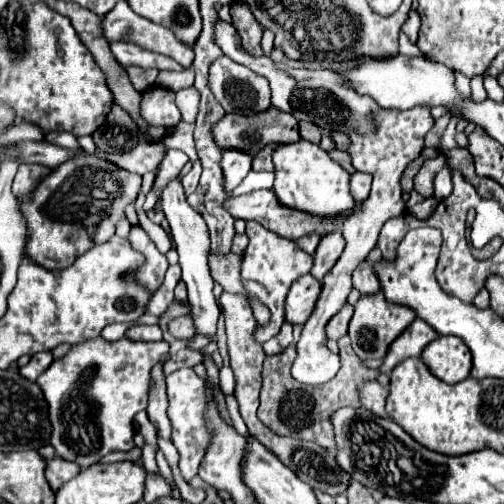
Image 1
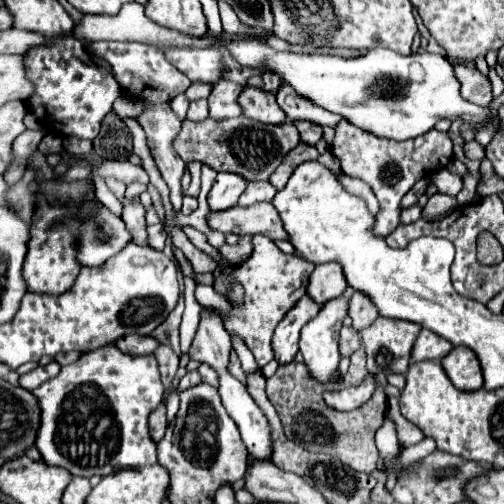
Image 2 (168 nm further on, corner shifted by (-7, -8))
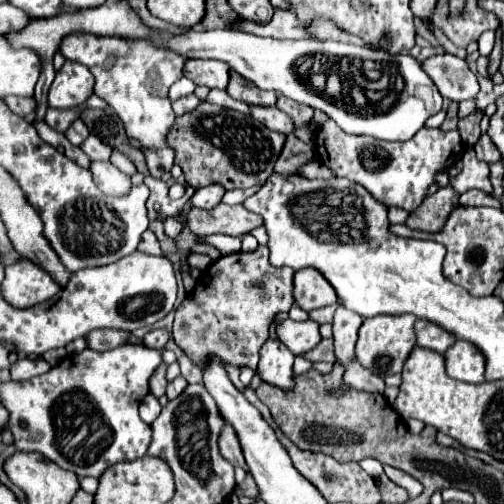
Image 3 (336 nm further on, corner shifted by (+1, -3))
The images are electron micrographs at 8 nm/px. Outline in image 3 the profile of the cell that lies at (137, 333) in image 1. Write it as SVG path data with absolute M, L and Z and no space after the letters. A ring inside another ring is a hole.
M96 329L90 331L84 339L88 343L88 349L92 349L92 351L108 351L108 349L124 345L128 335L130 333L122 330Z

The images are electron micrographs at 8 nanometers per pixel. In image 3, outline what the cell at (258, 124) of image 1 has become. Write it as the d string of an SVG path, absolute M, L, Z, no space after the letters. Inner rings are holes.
M208 101L200 103L194 111L176 117L168 131L168 145L176 153L176 165L182 167L184 179L190 187L218 183L226 191L264 185L274 171L274 163L282 151L286 135L270 131L256 119L232 109L222 109Z

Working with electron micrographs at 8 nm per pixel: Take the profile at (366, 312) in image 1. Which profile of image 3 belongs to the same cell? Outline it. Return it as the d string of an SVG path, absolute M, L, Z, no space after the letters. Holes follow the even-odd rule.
M376 315L372 319L364 319L360 327L360 337L356 343L356 355L360 359L360 365L376 373L378 377L386 377L392 373L400 373L404 361L408 359L410 351L416 345L416 333L414 333L414 315Z

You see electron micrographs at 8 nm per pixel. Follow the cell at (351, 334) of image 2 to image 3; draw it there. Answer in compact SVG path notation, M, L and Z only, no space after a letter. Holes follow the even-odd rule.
M322 339L312 351L308 351L308 355L302 355L304 359L316 363L316 361L326 361L326 363L334 363L336 355L334 355L334 343L332 339Z

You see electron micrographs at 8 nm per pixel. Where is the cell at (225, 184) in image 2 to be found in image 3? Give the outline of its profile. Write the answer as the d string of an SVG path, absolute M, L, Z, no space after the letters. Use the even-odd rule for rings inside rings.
M208 185L208 187L196 189L196 193L192 195L190 203L192 203L192 207L198 207L198 209L214 209L220 203L220 199L222 199L224 193L226 193L224 187L220 187L220 185Z

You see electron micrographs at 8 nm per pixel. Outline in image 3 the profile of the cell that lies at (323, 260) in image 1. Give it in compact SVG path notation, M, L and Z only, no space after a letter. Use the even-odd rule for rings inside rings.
M304 269L294 273L294 303L304 311L314 311L326 305L334 305L336 291L332 291L330 283L316 271Z

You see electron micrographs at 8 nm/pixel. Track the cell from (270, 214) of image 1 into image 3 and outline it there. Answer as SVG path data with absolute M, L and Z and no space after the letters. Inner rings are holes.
M220 203L218 207L206 211L206 209L190 209L186 213L188 227L194 235L206 237L212 233L222 233L222 235L234 235L242 237L250 233L254 227L262 225L260 215L246 211L242 205L224 205Z

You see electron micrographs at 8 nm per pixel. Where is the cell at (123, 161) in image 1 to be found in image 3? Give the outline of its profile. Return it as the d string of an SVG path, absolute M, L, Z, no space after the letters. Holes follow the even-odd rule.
M114 150L111 154L110 161L120 169L120 171L129 176L132 176L137 171L132 161L120 151Z

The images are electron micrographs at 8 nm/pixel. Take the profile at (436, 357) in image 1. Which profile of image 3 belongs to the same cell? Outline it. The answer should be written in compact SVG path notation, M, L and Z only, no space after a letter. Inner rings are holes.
M456 341L452 349L444 353L446 371L450 377L466 381L466 383L482 383L484 381L484 355L474 343Z

